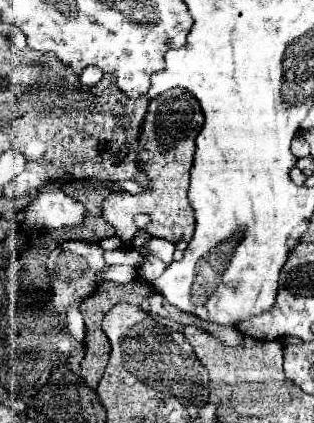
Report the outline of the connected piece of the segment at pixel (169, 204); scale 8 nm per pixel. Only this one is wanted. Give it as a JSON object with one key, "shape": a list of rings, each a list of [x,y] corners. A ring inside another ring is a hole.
{"shape":[[[170,89],[148,105],[146,119],[142,121],[140,145],[136,153],[138,165],[148,175],[150,183],[140,195],[114,193],[102,203],[102,217],[116,229],[120,247],[130,249],[134,237],[144,231],[150,237],[162,237],[170,243],[190,241],[194,233],[194,211],[188,203],[188,181],[194,159],[194,137],[202,127],[202,111],[198,101],[182,89]]]}

